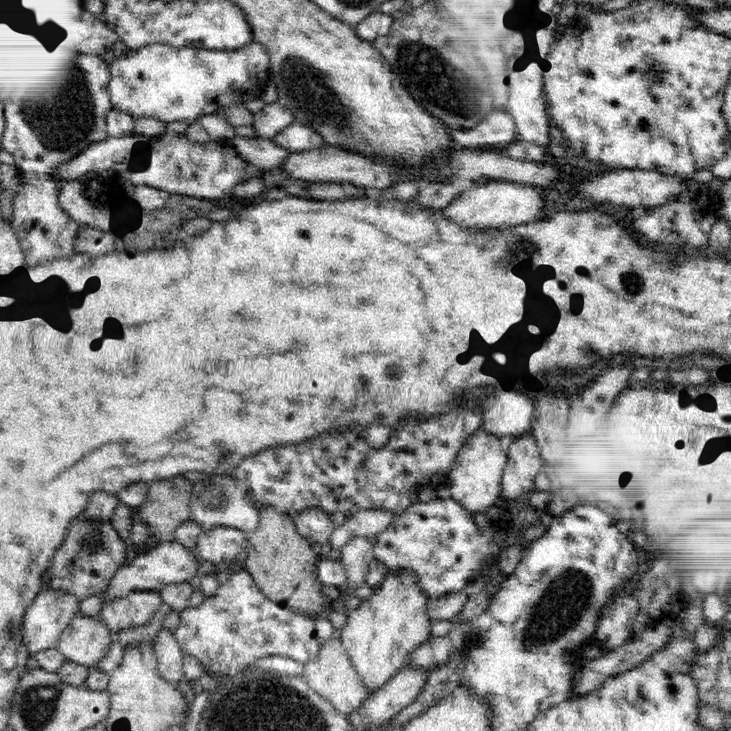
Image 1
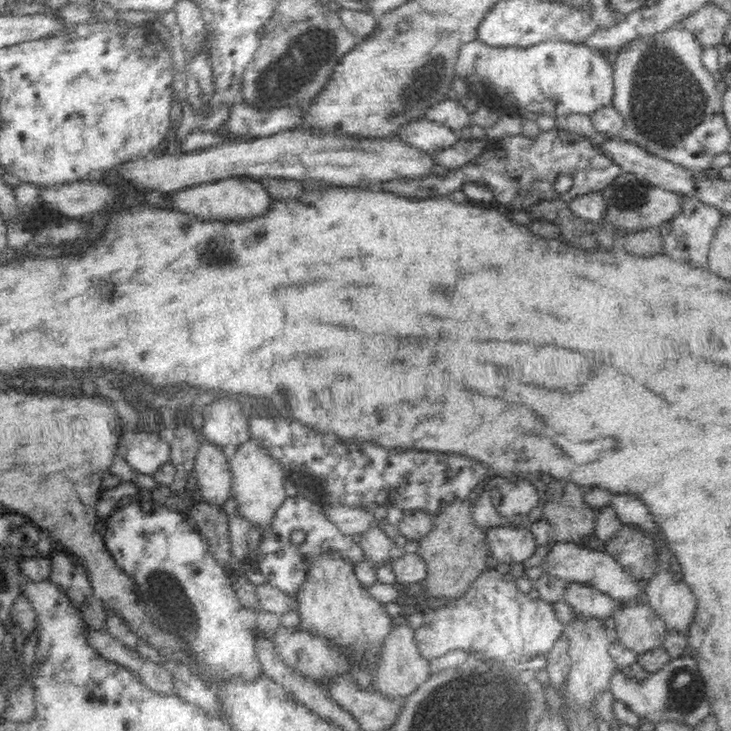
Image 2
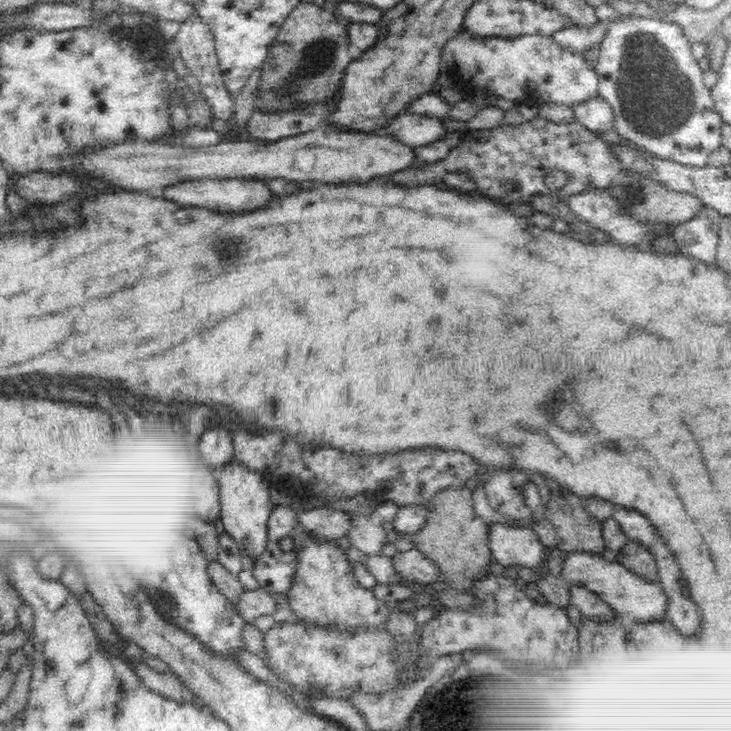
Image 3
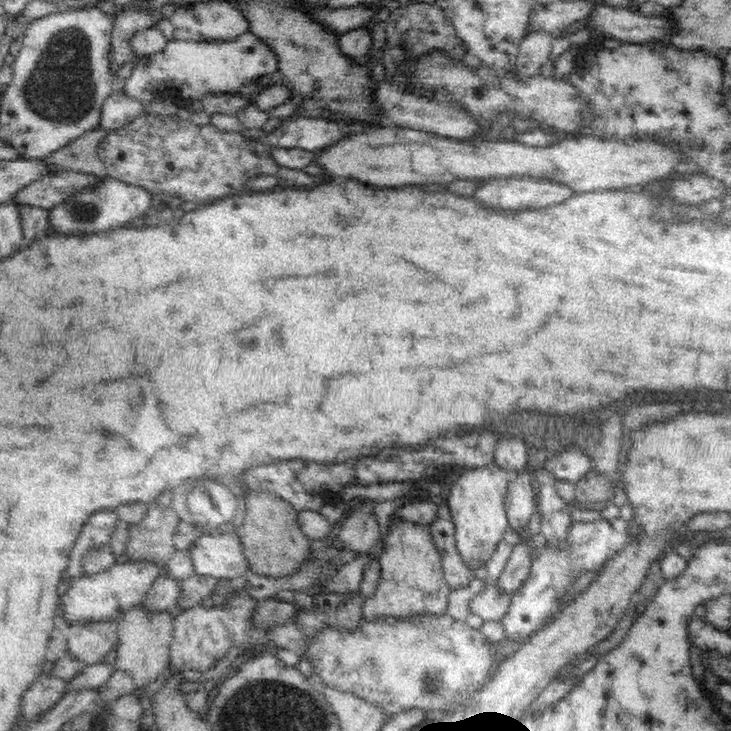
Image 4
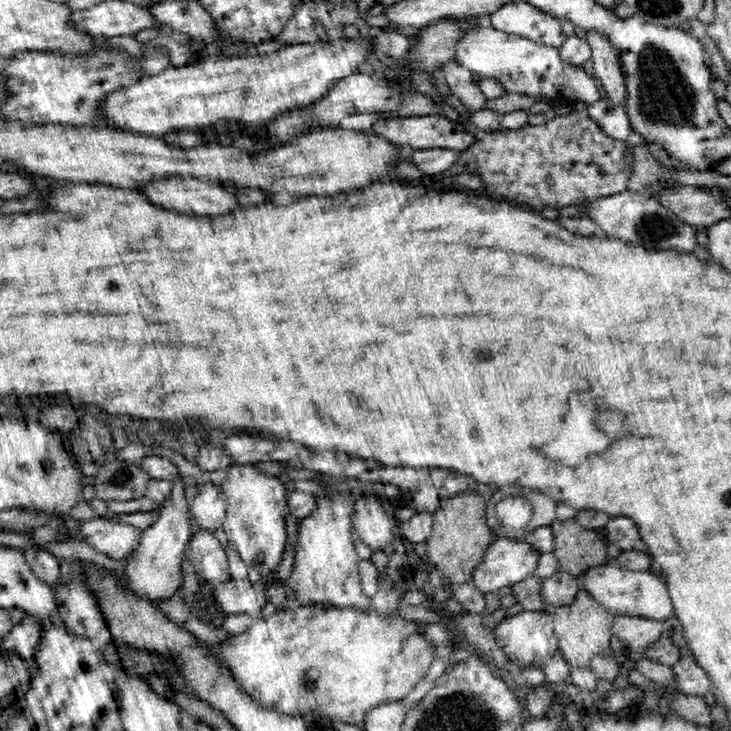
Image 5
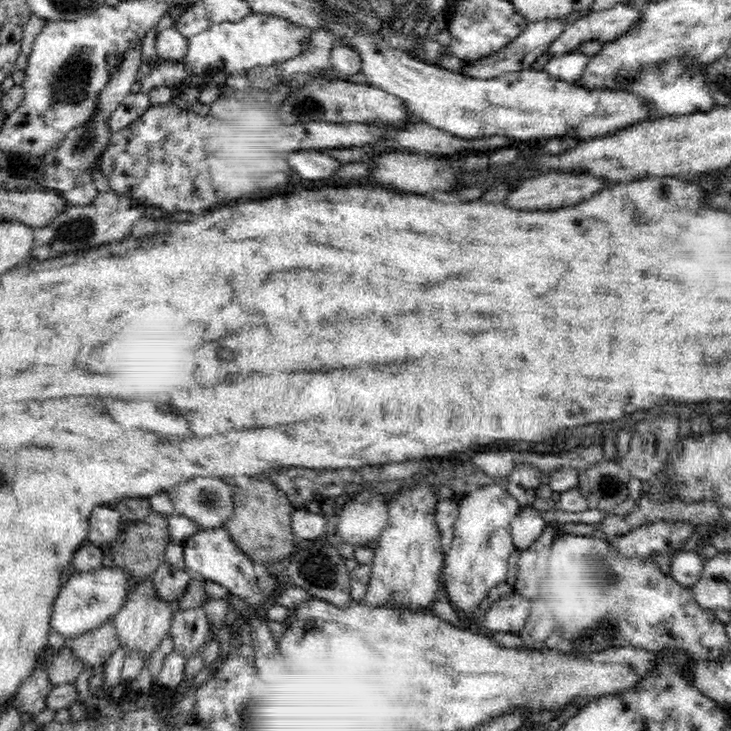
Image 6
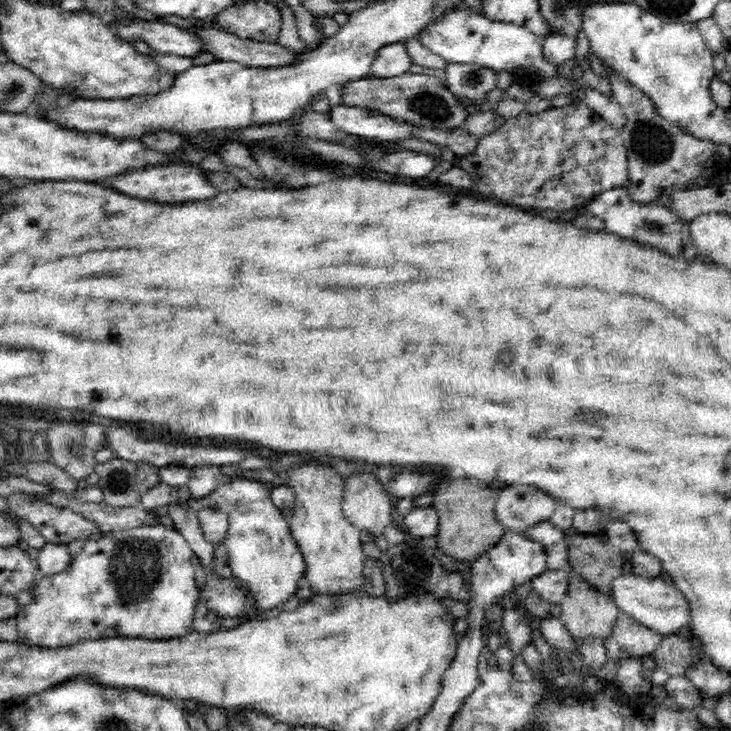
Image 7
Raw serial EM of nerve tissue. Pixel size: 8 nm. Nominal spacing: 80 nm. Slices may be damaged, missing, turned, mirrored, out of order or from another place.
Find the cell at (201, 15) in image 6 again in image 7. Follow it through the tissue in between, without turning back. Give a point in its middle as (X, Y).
(513, 2)

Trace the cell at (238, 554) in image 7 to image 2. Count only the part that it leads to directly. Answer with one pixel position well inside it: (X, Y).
(259, 482)

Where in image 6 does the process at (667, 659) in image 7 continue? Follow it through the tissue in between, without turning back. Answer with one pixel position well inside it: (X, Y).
(61, 668)

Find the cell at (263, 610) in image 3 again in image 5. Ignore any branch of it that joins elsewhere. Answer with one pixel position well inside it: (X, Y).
(235, 597)

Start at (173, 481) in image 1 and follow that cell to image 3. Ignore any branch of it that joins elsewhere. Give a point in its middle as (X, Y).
(578, 532)

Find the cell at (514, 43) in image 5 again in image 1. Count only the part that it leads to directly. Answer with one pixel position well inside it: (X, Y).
(179, 84)

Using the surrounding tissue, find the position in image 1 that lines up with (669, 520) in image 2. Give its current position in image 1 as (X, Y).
(64, 527)

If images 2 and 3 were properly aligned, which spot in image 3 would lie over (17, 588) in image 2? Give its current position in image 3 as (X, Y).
(21, 590)

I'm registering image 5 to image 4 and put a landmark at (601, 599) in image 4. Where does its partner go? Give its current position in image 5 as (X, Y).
(120, 603)

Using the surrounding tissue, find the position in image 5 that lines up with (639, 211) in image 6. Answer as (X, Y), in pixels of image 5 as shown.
(90, 212)

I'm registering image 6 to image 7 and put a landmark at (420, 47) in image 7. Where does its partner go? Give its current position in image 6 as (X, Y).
(313, 49)

